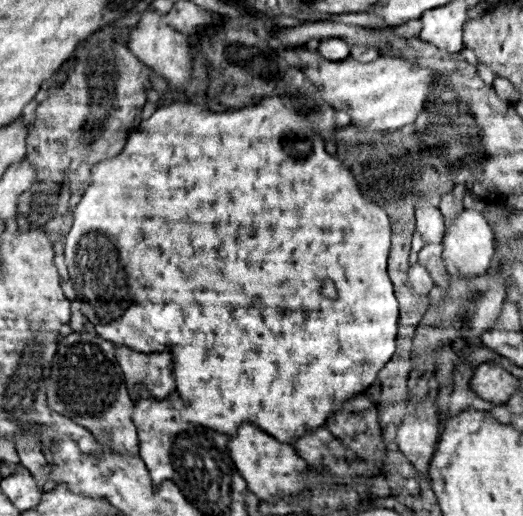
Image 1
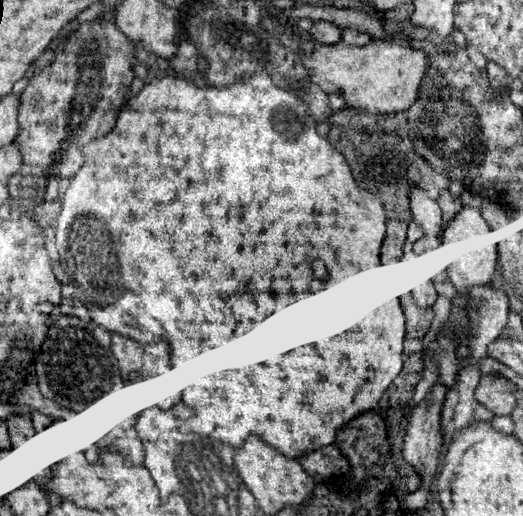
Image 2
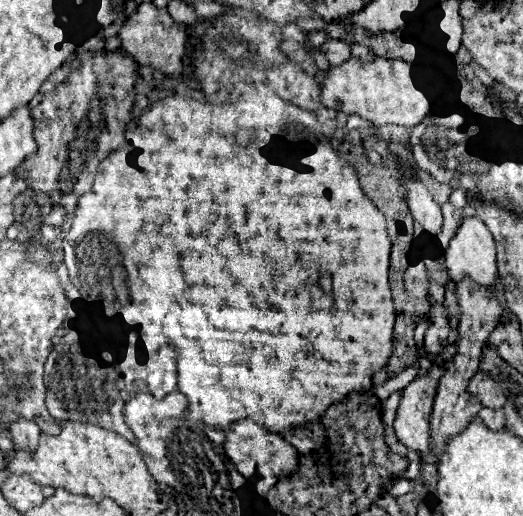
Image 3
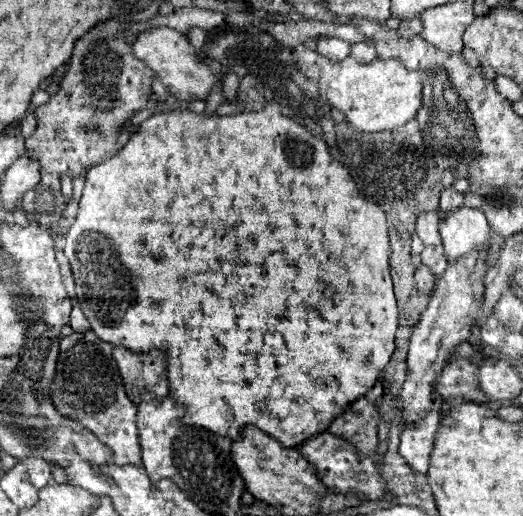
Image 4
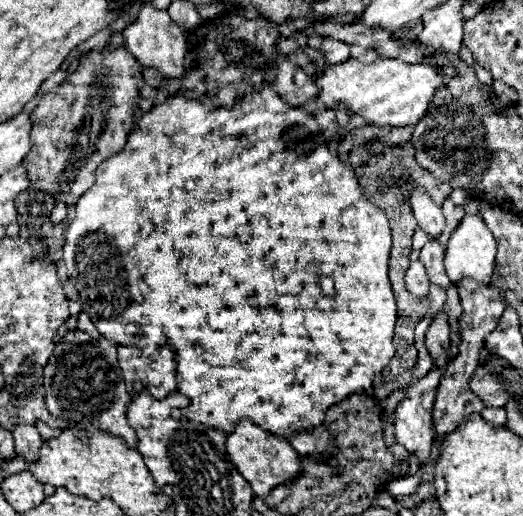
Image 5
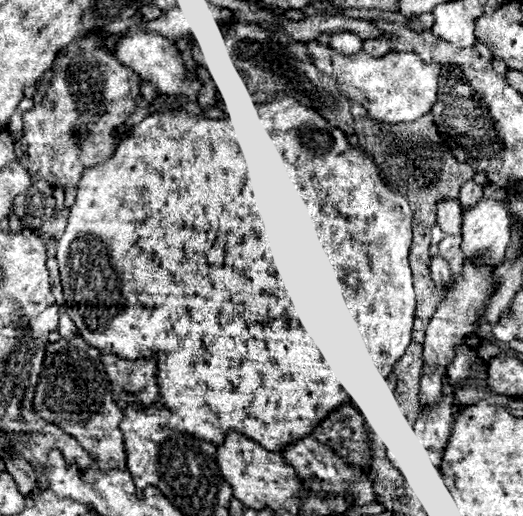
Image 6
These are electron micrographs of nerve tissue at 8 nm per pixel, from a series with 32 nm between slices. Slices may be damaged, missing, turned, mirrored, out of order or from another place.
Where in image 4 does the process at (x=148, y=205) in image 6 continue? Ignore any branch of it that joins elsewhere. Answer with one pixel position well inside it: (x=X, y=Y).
(x=212, y=238)

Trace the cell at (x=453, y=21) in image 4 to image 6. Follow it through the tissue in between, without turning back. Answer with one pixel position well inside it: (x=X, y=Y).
(x=455, y=22)

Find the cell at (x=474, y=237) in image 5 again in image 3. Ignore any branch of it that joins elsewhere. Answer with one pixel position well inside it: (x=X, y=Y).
(x=472, y=255)

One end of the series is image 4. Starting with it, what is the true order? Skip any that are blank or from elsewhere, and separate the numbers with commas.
4, 6, 1, 2, 5, 3

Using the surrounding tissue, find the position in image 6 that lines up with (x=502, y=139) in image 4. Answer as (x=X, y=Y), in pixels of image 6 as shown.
(x=519, y=131)

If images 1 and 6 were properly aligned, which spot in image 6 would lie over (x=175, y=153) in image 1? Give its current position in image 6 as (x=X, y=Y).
(x=169, y=156)

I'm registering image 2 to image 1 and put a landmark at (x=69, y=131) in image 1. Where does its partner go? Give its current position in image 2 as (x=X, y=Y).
(x=59, y=111)

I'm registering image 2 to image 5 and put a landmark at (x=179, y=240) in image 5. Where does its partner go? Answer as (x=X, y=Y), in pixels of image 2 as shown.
(x=171, y=223)

